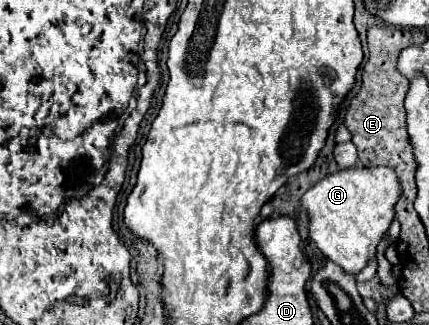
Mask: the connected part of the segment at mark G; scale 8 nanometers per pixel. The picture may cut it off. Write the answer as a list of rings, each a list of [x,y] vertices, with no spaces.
[[[353,166],[353,168],[345,168],[339,172],[327,174],[317,184],[313,184],[313,188],[309,188],[301,196],[301,206],[307,210],[307,216],[309,216],[309,236],[317,244],[317,248],[323,252],[323,256],[337,262],[345,272],[357,274],[359,270],[363,270],[367,266],[367,260],[371,256],[375,256],[379,240],[389,230],[391,220],[395,218],[393,206],[397,200],[399,200],[399,182],[391,168]]]

